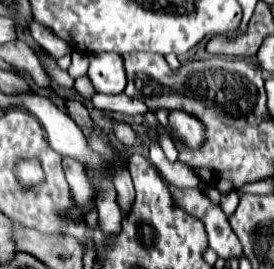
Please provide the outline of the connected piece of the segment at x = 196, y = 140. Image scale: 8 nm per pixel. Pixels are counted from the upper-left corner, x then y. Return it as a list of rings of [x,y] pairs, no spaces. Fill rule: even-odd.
[[[174,110],[170,114],[170,126],[172,130],[192,148],[200,148],[204,142],[204,126],[192,118],[190,114],[182,112],[182,110]]]

